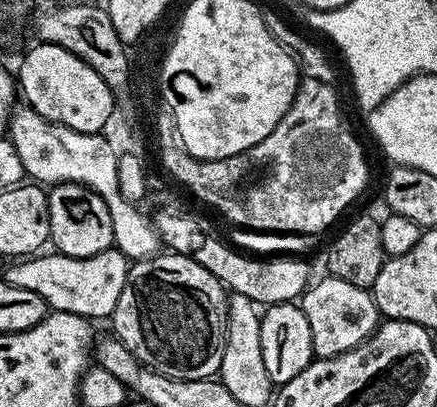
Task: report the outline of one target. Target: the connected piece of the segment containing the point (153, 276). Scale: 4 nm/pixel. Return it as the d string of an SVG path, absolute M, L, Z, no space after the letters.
M159 252L153 258L143 258L135 261L133 265L126 271L126 283L124 284L124 292L120 292L120 300L116 300L116 308L112 315L112 323L114 322L113 333L126 345L145 366L151 366L156 372L160 372L169 378L179 378L180 380L200 380L201 378L214 378L217 375L222 357L224 356L224 348L226 347L226 312L228 309L228 291L222 285L220 280L216 280L216 276L212 276L212 272L208 272L208 268L200 268L200 264L196 264L196 260L192 260L183 254L175 254L173 252Z

